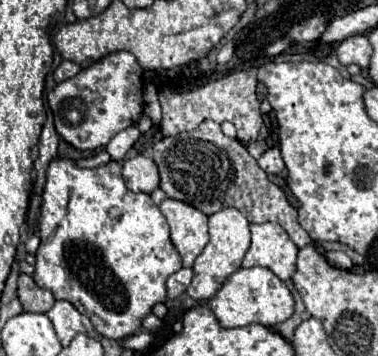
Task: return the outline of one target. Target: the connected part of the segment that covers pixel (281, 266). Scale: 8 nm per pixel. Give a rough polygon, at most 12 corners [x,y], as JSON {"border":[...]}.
{"border":[[251,224],[243,268],[295,274],[299,248],[279,224]]}

